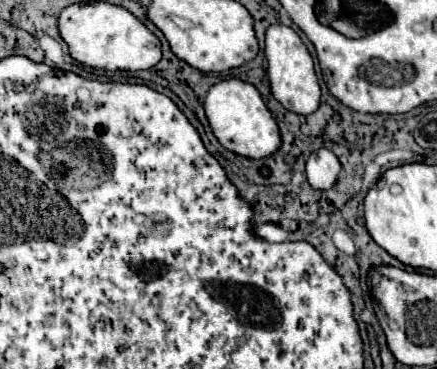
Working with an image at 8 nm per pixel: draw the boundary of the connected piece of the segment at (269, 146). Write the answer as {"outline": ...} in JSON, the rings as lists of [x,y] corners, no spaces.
{"outline":[[[225,79],[213,85],[205,99],[205,113],[219,143],[241,157],[265,159],[281,147],[281,133],[277,121],[265,107],[261,93],[257,91],[257,87],[241,79]]]}

